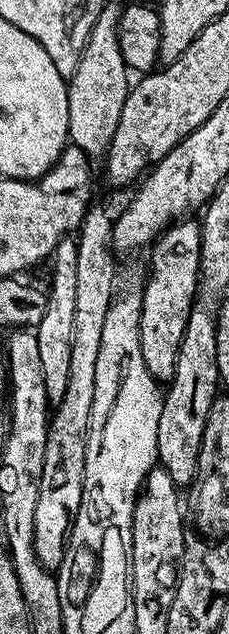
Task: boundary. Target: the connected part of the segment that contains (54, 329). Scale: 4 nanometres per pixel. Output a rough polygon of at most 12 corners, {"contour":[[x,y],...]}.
{"contour":[[77,241],[48,259],[50,286],[36,328],[47,400],[68,388],[76,313]]}

